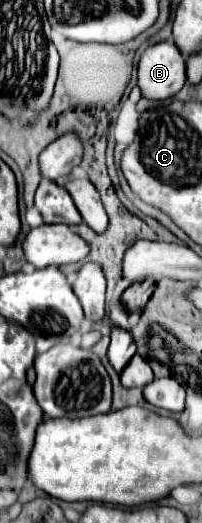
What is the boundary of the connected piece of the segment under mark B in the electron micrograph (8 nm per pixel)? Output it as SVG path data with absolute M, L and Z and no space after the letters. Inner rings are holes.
M170 40L146 48L138 62L138 86L144 98L172 98L186 82L184 56Z

